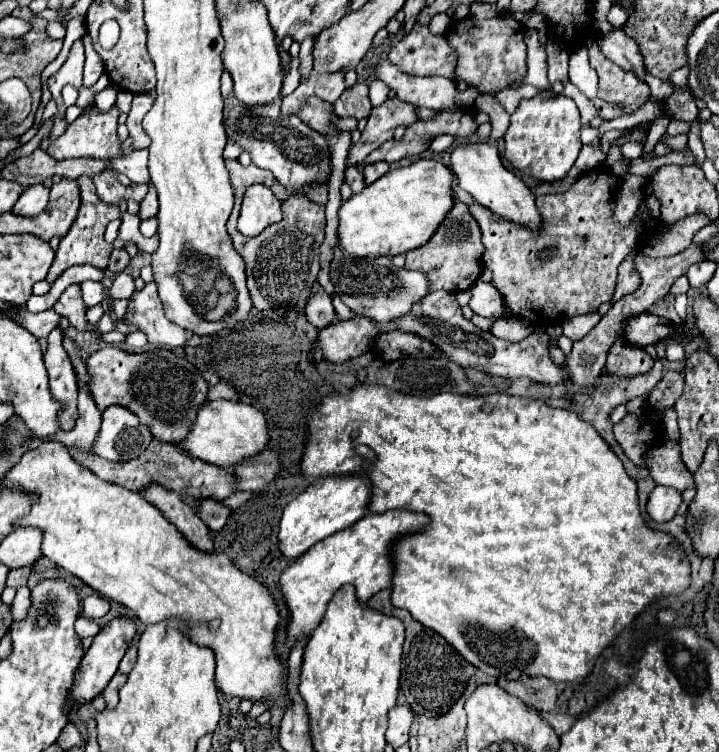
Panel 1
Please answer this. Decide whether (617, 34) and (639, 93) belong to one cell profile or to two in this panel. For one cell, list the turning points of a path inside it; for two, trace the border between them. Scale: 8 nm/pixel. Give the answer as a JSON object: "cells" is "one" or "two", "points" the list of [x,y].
{"cells":"two","points":[[597,35],[596,43],[604,57],[607,57],[626,71],[633,71],[637,78],[644,80]]}

